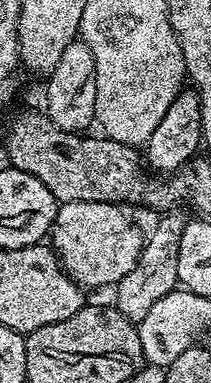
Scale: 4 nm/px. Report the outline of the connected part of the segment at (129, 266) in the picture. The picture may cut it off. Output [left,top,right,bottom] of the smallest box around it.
[50,202,146,288]

